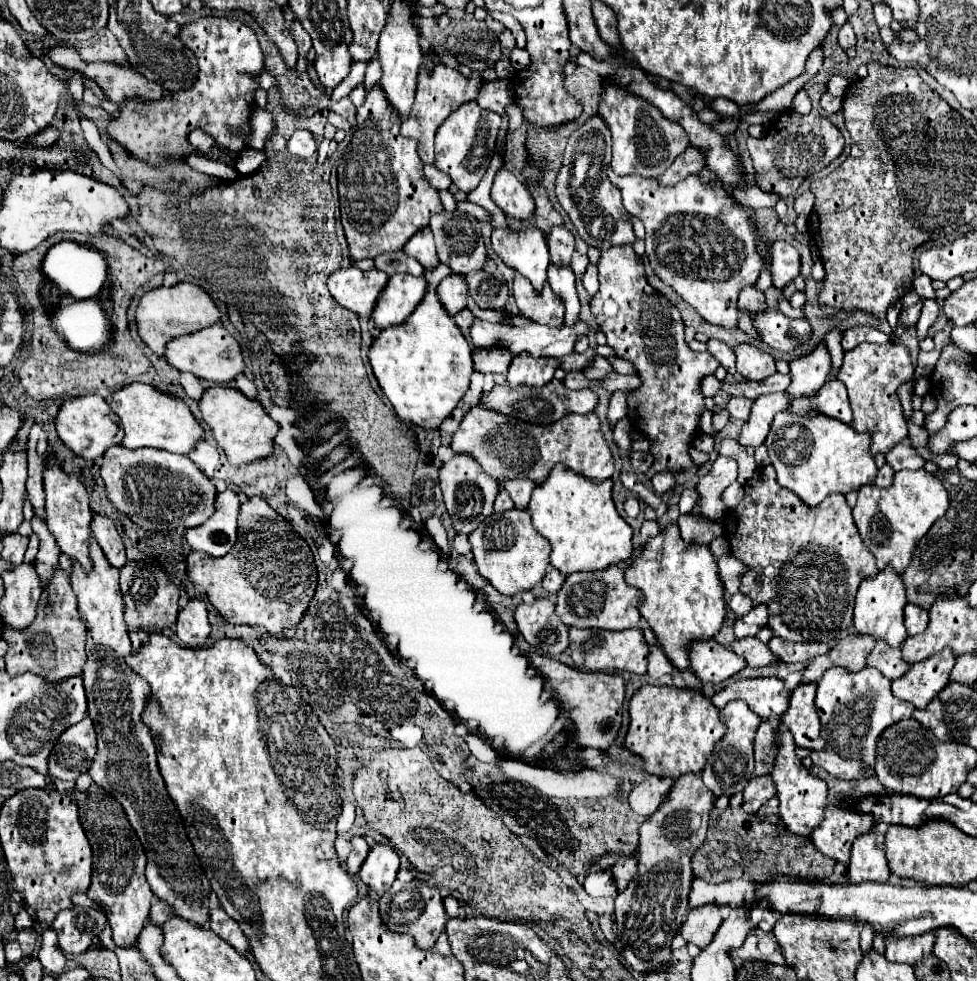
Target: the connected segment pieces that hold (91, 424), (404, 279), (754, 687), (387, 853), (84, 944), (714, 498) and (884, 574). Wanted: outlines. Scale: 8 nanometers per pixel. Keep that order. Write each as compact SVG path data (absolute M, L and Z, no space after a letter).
M74 395L64 399L60 403L60 411L54 419L54 425L60 441L76 455L90 461L100 461L108 447L120 445L122 441L122 429L114 423L114 413L100 395Z
M406 273L392 275L382 295L378 295L378 303L372 311L374 325L378 329L386 329L404 323L418 307L418 303L424 299L426 291L428 291L428 283L422 275L420 277Z
M776 677L742 679L730 683L726 689L712 697L716 709L726 707L726 703L742 699L760 719L776 719L788 709L788 695L784 693L784 683Z
M376 843L370 849L370 853L368 853L358 875L366 887L384 893L394 883L398 867L400 867L398 853L390 845Z
M72 907L56 915L52 929L58 935L58 943L64 953L80 955L104 929L104 923L106 917L100 911L90 907Z
M718 457L710 469L710 473L698 481L698 507L694 509L694 517L702 517L706 521L718 521L724 513L726 507L720 499L722 491L736 481L736 461Z
M886 567L872 581L862 581L854 605L854 627L862 635L872 635L876 641L884 639L890 647L900 647L900 643L908 637L904 627L904 605L906 587L902 577L896 575L892 567Z

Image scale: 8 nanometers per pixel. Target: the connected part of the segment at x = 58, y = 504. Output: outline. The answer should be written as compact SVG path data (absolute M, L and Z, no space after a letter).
M48 461L46 471L44 471L44 491L46 491L46 523L48 523L50 533L56 539L56 545L60 547L60 551L64 555L78 561L82 565L82 569L86 573L90 573L92 563L90 563L90 555L88 555L88 541L92 537L92 529L90 529L92 511L88 507L86 489L82 487L78 477L66 475L56 465L56 461Z

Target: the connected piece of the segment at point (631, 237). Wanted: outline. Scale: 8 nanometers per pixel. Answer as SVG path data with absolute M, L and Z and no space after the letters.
M592 117L568 139L564 165L556 181L556 197L562 209L568 213L570 221L574 223L578 235L588 245L600 251L610 249L614 245L626 245L636 241L630 215L626 215L626 209L622 207L620 191L606 177L610 159L612 159L610 129L604 125L600 117Z

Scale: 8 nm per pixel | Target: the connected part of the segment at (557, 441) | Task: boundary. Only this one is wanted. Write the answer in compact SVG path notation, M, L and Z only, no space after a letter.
M474 405L452 437L452 451L456 455L470 455L476 459L486 475L500 485L506 479L516 477L526 477L540 485L548 479L552 467L558 463L566 465L576 475L590 479L592 483L602 483L614 473L614 459L600 433L600 423L594 413L566 415L560 421L542 427Z

